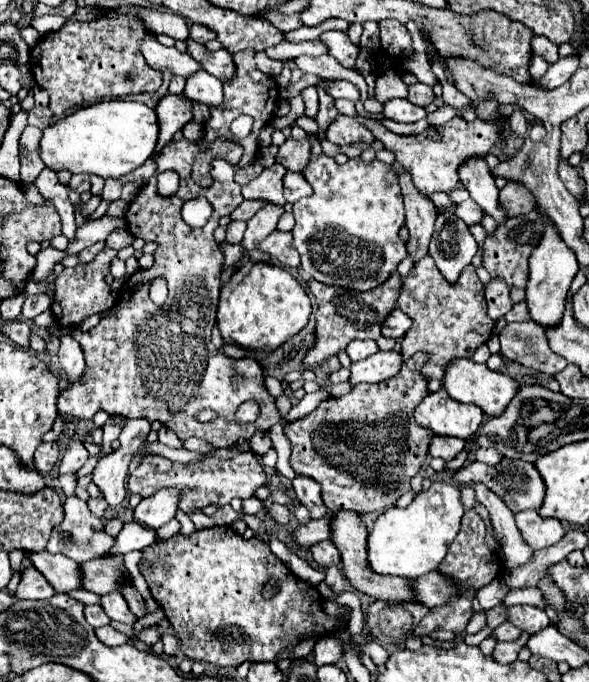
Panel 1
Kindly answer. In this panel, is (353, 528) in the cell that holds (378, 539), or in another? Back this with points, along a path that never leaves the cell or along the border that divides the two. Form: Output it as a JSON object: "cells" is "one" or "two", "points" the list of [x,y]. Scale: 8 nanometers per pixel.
{"cells":"two","points":[[369,532],[366,541],[366,563],[369,563],[369,566],[373,569],[373,572],[377,572],[377,574],[382,575],[391,575],[410,579]]}

